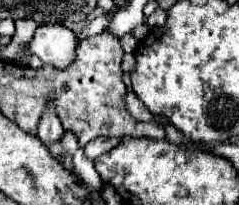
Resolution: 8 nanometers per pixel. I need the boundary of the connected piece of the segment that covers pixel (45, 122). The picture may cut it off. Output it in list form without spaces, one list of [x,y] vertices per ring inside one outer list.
[[[49,107],[49,109],[43,113],[43,117],[41,117],[41,123],[39,123],[39,127],[37,127],[37,137],[39,137],[45,145],[51,145],[51,143],[61,141],[63,133],[65,133],[65,129],[61,127],[61,123],[59,123],[55,111]]]

